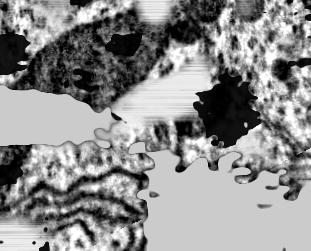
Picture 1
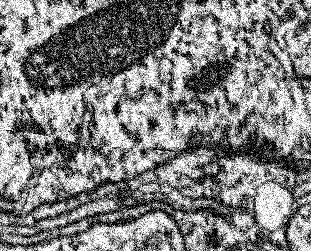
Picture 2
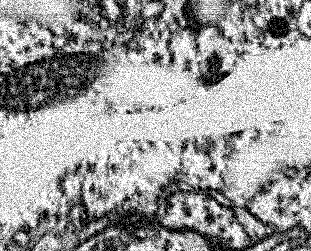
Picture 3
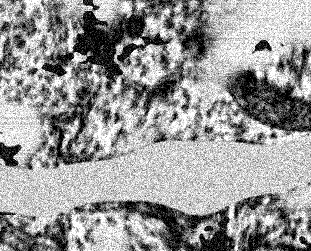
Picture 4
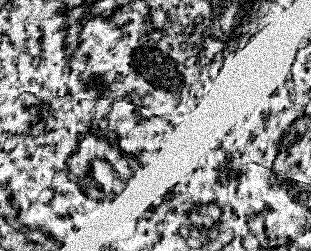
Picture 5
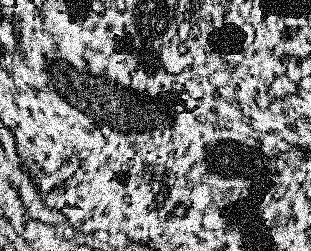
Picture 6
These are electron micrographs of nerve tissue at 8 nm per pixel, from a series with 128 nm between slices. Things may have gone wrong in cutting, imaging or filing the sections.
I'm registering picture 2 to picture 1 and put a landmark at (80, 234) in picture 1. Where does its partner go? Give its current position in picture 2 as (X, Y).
(157, 203)

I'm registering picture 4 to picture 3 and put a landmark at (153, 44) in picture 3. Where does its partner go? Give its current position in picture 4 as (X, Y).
(141, 24)

